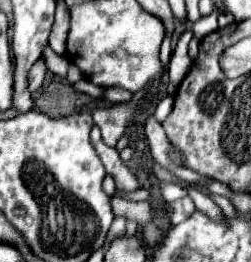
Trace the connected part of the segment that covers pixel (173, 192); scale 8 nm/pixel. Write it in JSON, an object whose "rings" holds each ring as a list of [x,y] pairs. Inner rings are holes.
{"rings":[[[159,182],[159,192],[165,202],[173,202],[173,200],[179,200],[185,196],[185,190],[177,184],[171,184],[171,182]]]}

